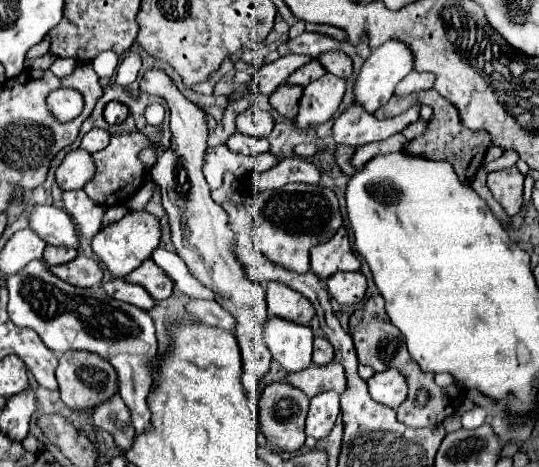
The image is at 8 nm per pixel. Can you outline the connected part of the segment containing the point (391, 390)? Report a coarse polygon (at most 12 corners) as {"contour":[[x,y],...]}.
{"contour":[[397,370],[373,374],[369,394],[375,402],[399,408],[407,382]]}

